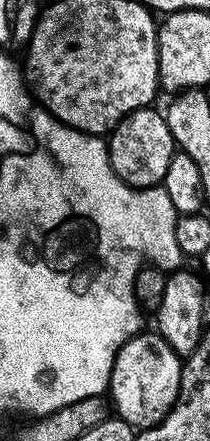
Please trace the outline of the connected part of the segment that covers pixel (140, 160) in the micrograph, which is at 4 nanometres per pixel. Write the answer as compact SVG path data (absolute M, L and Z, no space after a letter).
M146 108L131 112L120 124L114 126L107 138L109 147L109 163L111 168L128 186L136 186L145 190L148 186L161 186L167 176L167 168L171 164L171 156L175 153L175 143L168 127L164 113L157 108Z

